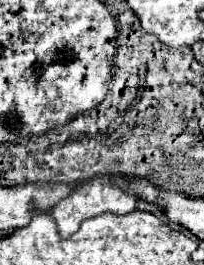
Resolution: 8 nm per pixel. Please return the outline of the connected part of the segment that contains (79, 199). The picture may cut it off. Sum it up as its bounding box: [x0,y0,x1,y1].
[51,175,137,239]

